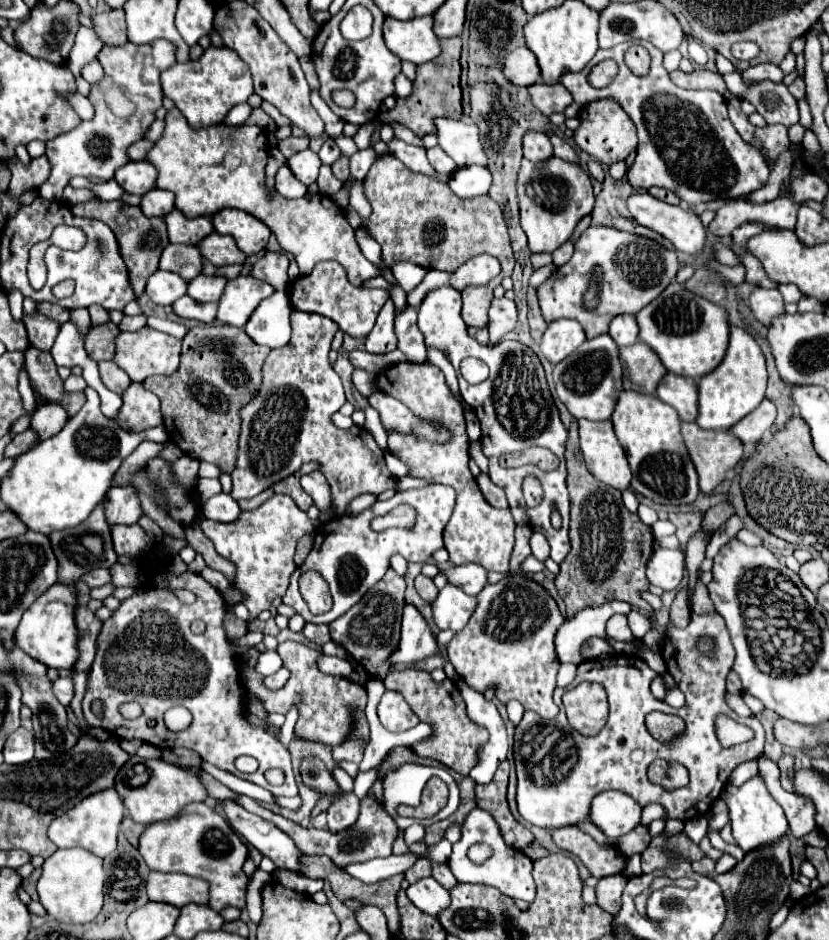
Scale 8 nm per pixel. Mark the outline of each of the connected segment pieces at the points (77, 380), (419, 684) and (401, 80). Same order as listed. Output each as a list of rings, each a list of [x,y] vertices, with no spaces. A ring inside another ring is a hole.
[[[71,375],[71,377],[63,383],[63,387],[65,387],[65,393],[75,393],[75,391],[85,391],[87,383],[85,383],[85,379],[83,379],[83,377]]]
[[[403,669],[403,671],[389,671],[383,685],[385,685],[385,689],[399,691],[405,697],[405,701],[409,703],[409,707],[415,711],[415,715],[421,721],[425,721],[427,725],[431,725],[431,729],[433,729],[433,733],[427,739],[411,745],[413,753],[419,757],[437,759],[439,763],[447,765],[449,769],[469,775],[469,771],[477,765],[479,747],[485,745],[485,739],[489,739],[489,733],[483,727],[477,727],[477,723],[473,723],[467,717],[465,701],[461,699],[461,693],[457,691],[455,683],[447,677],[441,683],[435,683],[427,671]]]
[[[403,73],[395,77],[395,93],[397,97],[407,97],[411,93],[411,81]]]

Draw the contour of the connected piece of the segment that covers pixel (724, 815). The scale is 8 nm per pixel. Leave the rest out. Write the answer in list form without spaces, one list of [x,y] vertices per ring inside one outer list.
[[[719,799],[717,803],[713,803],[711,811],[713,811],[713,819],[709,821],[709,829],[723,829],[729,823],[729,807]]]

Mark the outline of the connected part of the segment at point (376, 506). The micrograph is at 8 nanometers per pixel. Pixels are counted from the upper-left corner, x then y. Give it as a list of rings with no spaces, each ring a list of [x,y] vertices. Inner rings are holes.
[[[429,485],[425,489],[410,489],[398,492],[389,501],[377,501],[369,509],[365,509],[359,515],[347,515],[347,517],[335,517],[315,531],[315,545],[305,559],[301,567],[295,569],[291,575],[291,585],[283,597],[285,605],[291,605],[299,615],[303,615],[309,623],[331,623],[339,615],[347,613],[389,569],[389,559],[393,553],[401,553],[407,561],[425,563],[437,549],[443,547],[443,529],[451,517],[455,503],[455,491],[447,485]],[[397,505],[411,505],[416,511],[416,523],[411,529],[385,529],[385,531],[373,531],[371,521],[379,515],[389,513],[389,509]],[[305,571],[317,571],[329,585],[331,597],[333,597],[333,609],[323,615],[311,615],[305,599],[299,593],[299,577]]]

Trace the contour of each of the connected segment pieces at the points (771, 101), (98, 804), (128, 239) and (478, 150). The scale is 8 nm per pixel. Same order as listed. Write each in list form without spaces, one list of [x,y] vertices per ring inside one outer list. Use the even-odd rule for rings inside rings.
[[[725,73],[723,75],[728,89],[742,100],[751,101],[767,123],[779,123],[785,127],[791,127],[799,123],[799,109],[797,101],[789,93],[789,89],[783,83],[755,83],[745,85],[741,79],[741,73]]]
[[[105,789],[95,795],[89,795],[89,799],[83,799],[73,809],[69,809],[61,817],[53,819],[53,823],[49,827],[49,839],[59,849],[83,847],[99,857],[107,857],[117,847],[117,833],[119,833],[119,825],[121,825],[123,817],[125,817],[125,805],[121,803],[121,797],[117,795],[115,789]]]
[[[95,201],[95,203],[81,203],[81,205],[71,205],[71,211],[73,215],[77,217],[93,217],[93,219],[99,219],[103,223],[107,223],[117,241],[119,241],[119,249],[121,249],[121,255],[127,263],[127,269],[129,269],[129,279],[133,283],[133,291],[135,295],[139,297],[143,291],[145,291],[145,283],[147,283],[147,277],[151,273],[157,271],[157,265],[159,265],[159,257],[161,257],[161,251],[167,247],[169,239],[167,239],[167,227],[165,227],[165,221],[163,219],[147,219],[143,213],[141,213],[141,207],[133,207],[133,205],[127,205],[123,201]]]
[[[437,119],[437,137],[441,149],[459,165],[487,165],[487,155],[479,137],[479,127],[475,123]]]

